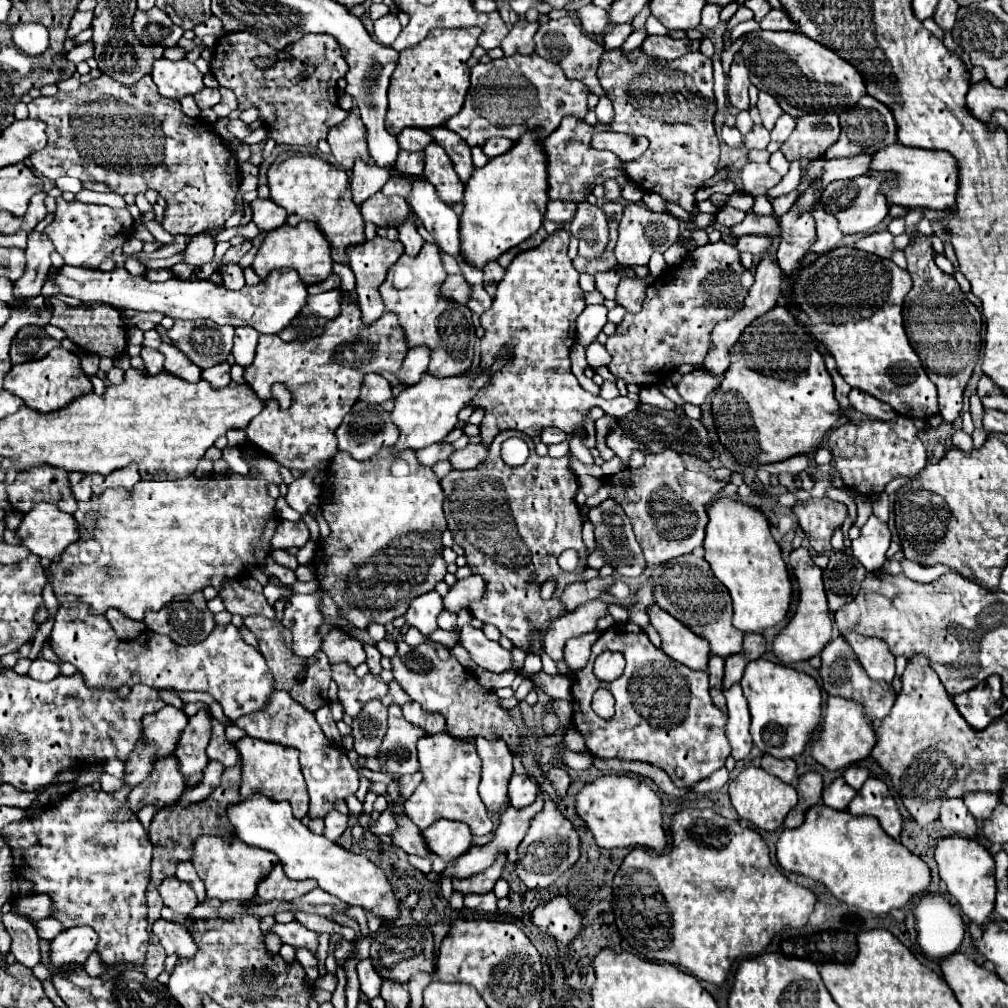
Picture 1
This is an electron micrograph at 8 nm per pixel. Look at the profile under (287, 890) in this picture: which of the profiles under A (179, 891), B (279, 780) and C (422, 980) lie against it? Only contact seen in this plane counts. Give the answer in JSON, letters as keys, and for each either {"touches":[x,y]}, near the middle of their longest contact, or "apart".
{"A":"apart","B":"apart","C":"apart"}

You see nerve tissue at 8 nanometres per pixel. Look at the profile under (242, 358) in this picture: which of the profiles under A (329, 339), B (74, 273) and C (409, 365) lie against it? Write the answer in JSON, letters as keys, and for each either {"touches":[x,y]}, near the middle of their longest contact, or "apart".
{"A":{"touches":[254,351]},"B":{"touches":[248,327]},"C":"apart"}

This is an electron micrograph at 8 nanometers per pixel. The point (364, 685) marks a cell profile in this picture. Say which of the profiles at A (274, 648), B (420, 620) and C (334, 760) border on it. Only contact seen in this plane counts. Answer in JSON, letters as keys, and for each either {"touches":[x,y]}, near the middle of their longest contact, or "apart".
{"A":{"touches":[330,672]},"B":"apart","C":"apart"}

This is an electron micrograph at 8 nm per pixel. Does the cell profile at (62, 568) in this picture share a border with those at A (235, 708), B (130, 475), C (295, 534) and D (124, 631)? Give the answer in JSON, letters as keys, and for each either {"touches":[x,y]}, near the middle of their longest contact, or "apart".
{"A":{"touches":[83,602]},"B":{"touches":[122,487]},"C":{"touches":[274,534]},"D":{"touches":[124,614]}}

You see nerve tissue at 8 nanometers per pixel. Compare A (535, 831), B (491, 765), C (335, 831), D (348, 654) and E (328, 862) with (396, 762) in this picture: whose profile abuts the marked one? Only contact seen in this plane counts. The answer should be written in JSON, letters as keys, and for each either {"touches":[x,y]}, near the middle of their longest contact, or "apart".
{"A":"apart","B":"apart","C":"apart","D":"apart","E":"apart"}

